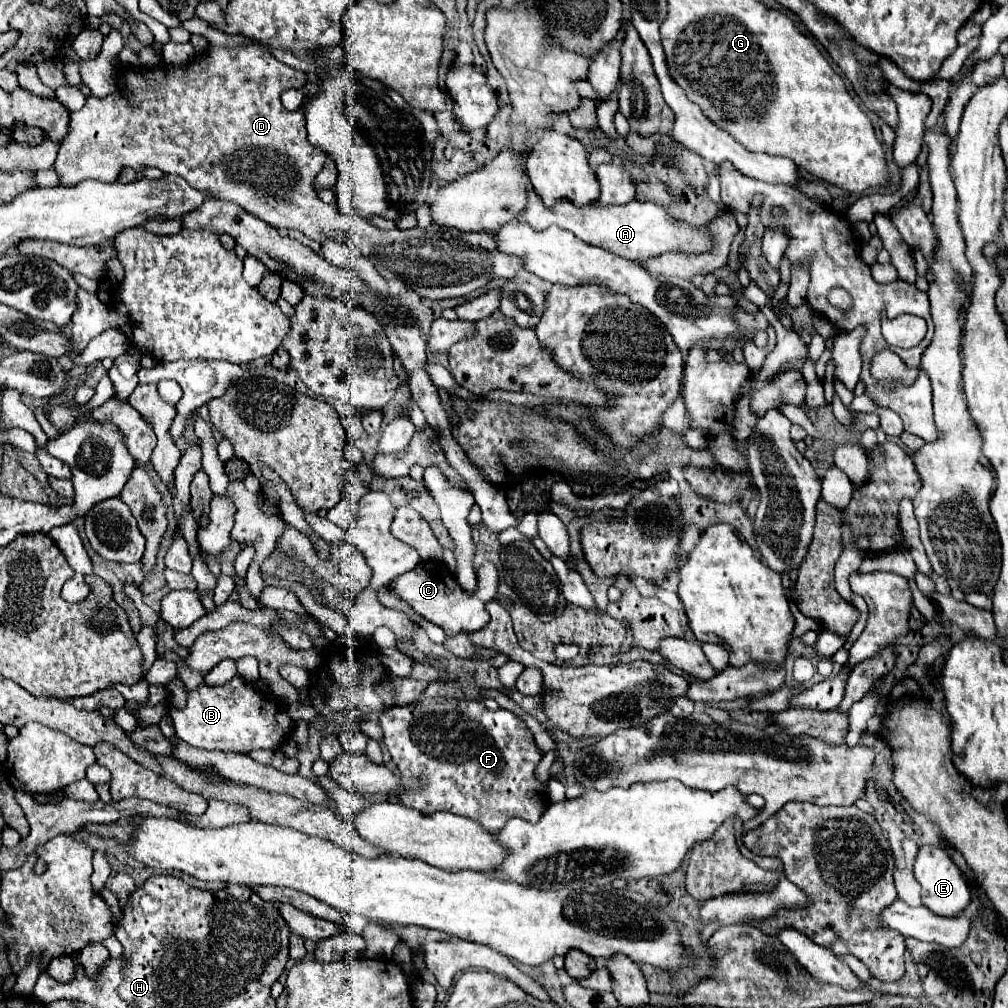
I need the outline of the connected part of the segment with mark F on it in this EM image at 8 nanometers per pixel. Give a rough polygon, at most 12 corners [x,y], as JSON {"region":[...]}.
{"region":[[422,699],[378,715],[398,801],[498,833],[534,823],[542,755],[508,709]]}

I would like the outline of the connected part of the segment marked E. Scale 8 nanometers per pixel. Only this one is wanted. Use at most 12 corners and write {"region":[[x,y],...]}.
{"region":[[920,847],[914,875],[922,903],[954,917],[972,899],[942,847]]}

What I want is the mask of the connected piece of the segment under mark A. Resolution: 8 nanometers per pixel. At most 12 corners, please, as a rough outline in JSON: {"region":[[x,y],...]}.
{"region":[[528,193],[532,229],[558,225],[588,245],[646,261],[710,249],[704,227],[654,203],[546,207]]}

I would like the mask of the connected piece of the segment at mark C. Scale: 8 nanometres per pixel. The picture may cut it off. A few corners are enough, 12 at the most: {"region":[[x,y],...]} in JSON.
{"region":[[420,561],[396,591],[446,635],[486,627],[498,571],[484,563],[466,595],[444,563]]}

